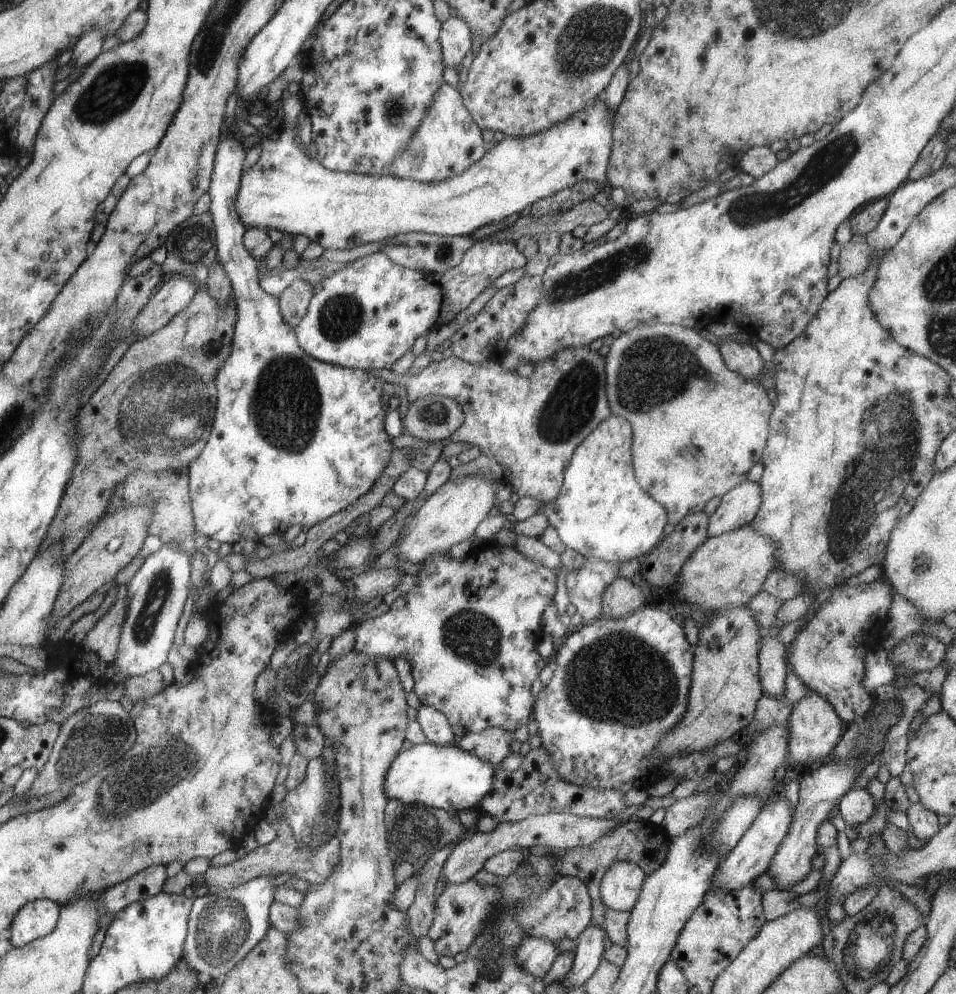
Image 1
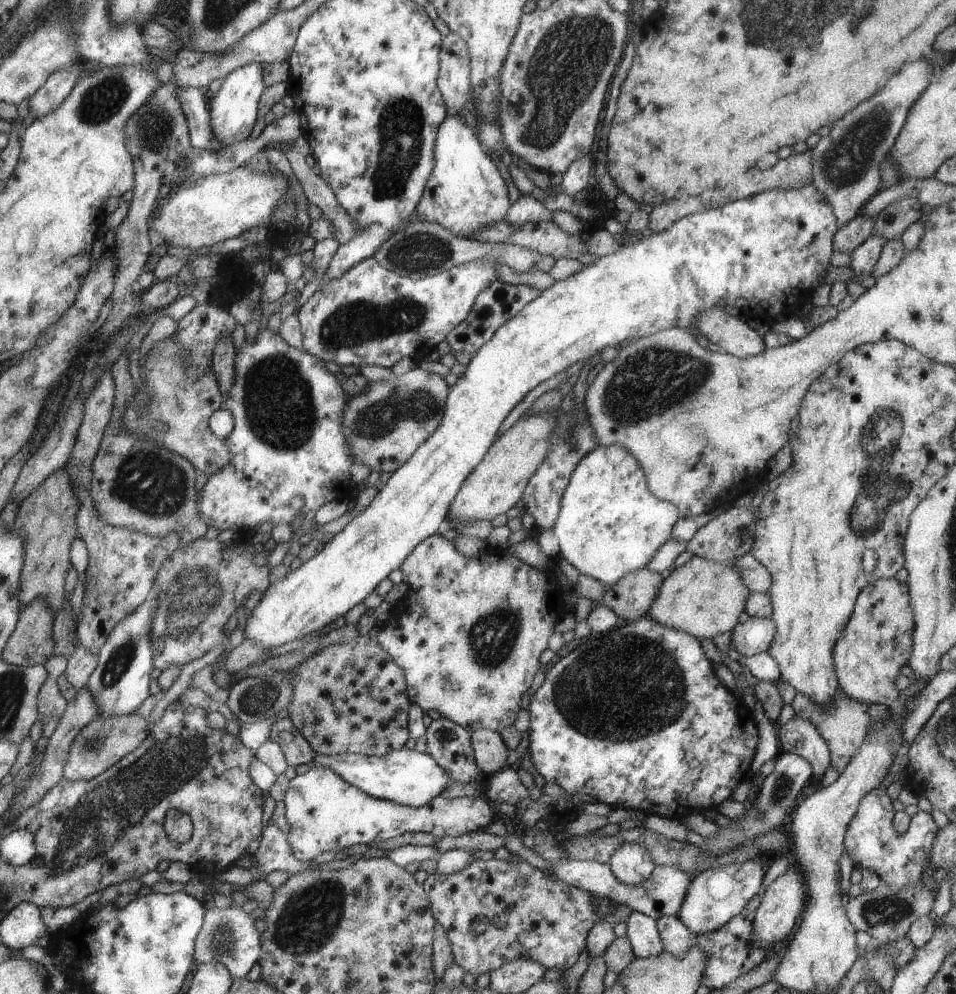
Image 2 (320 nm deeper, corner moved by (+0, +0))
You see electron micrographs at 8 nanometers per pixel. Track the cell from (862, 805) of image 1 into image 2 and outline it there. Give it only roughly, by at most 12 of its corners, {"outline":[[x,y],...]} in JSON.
{"outline":[[882,783],[844,846],[854,868],[900,890],[920,883],[940,828],[920,810],[901,835]]}

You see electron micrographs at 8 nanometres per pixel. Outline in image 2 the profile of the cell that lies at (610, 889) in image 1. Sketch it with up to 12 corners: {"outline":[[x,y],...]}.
{"outline":[[640,843],[611,854],[613,875],[630,886],[648,880],[657,867]]}

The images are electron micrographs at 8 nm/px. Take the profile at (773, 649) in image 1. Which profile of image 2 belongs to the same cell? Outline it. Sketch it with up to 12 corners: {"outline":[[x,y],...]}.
{"outline":[[794,716],[777,726],[780,752],[803,756],[813,768],[809,790],[831,767],[826,741]]}

